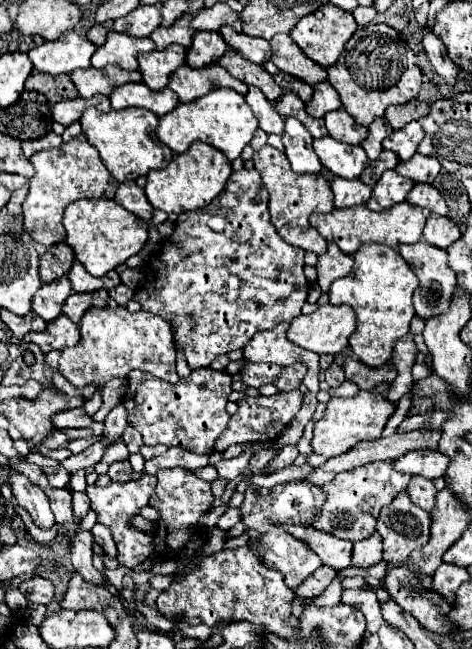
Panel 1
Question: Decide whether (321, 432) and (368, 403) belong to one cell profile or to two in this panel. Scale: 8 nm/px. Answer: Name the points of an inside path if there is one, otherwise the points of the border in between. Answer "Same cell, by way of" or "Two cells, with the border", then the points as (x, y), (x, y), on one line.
Same cell, by way of (346, 424)

